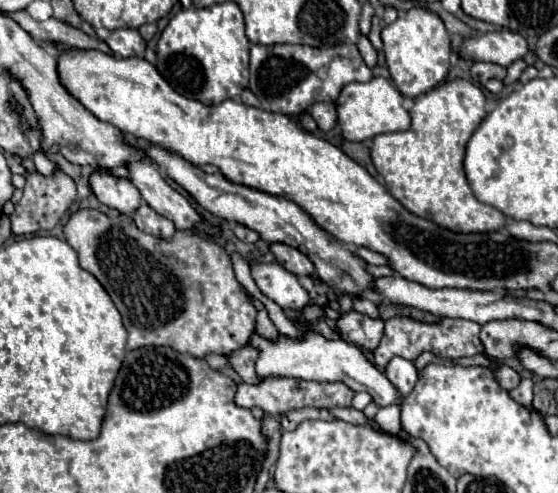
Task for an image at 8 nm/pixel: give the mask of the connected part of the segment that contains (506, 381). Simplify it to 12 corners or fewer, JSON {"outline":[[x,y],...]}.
{"outline":[[499,364],[495,378],[505,390],[519,386],[519,374]]}

